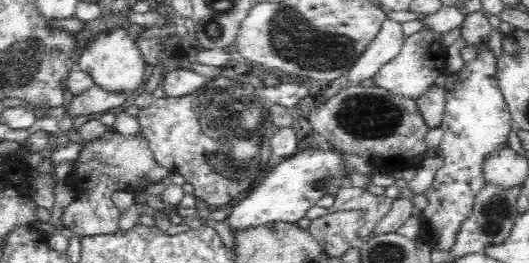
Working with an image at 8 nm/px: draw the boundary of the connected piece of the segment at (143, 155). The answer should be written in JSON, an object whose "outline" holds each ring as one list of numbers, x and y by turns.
{"outline":[[106,130,99,138,86,142,73,162,73,173,64,182,75,189,76,195,72,203,64,208,61,223,80,238,114,234,118,230,120,213,111,200,114,192,135,194,143,177,155,183,171,175,167,168,157,163,145,137,123,137,115,130]]}

